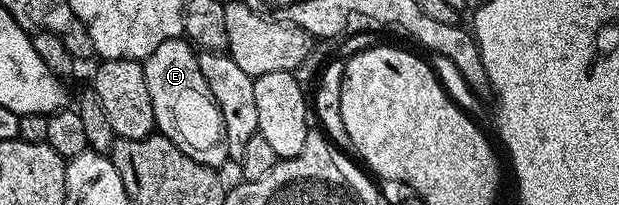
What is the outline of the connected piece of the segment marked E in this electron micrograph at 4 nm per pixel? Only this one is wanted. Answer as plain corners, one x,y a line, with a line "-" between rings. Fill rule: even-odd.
183,37
166,40
166,44
158,44
150,56
143,59
146,88
150,88
150,104
154,104
154,120
156,130
168,138
190,160
198,160
198,164
220,168
223,162
229,161
228,141
226,140
226,124
222,120
222,112
202,76
202,68
197,51
191,42

